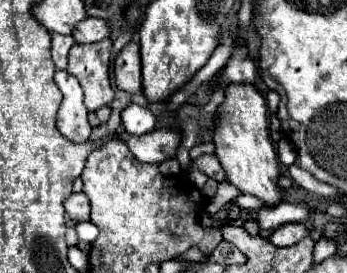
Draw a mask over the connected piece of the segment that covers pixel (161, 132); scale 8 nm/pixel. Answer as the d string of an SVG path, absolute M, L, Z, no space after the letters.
M156 129L156 131L150 131L146 135L140 135L140 137L138 135L128 135L126 131L122 131L122 133L116 133L114 137L122 139L128 145L128 149L132 151L132 155L142 163L162 163L162 161L174 157L176 147L180 145L180 133L174 131L174 129Z

